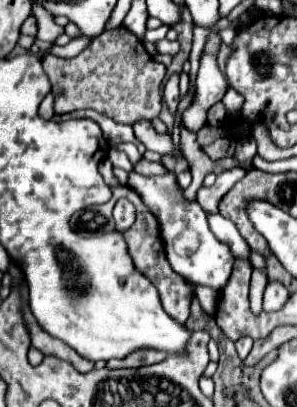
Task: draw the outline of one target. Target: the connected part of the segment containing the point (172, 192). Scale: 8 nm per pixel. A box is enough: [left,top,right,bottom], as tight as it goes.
[128,172,232,288]

